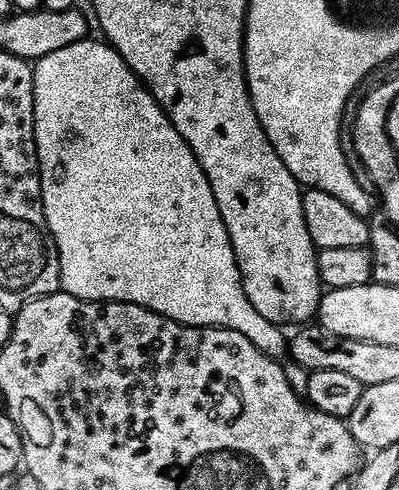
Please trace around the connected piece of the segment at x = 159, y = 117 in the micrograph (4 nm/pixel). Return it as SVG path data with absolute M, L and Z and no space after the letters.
M85 37L74 41L74 45L66 45L66 49L54 49L54 53L46 53L46 57L35 60L33 67L36 68L32 75L30 71L36 156L40 160L40 196L48 228L58 249L63 291L79 299L137 303L154 313L191 327L225 327L231 331L244 331L248 318L253 318L254 312L250 297L246 297L246 289L240 280L234 249L225 236L224 222L216 213L214 193L208 190L208 179L200 170L198 157L192 155L190 145L186 145L182 137L176 134L174 125L169 123L166 113L156 104L156 99L147 94L143 86L138 85L136 75L128 70L123 57L112 48L112 44L92 38Z

